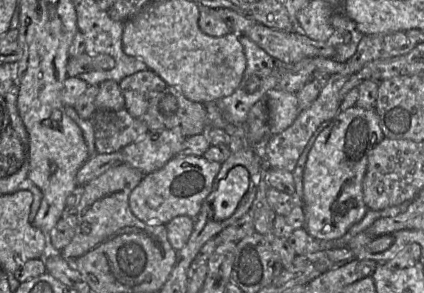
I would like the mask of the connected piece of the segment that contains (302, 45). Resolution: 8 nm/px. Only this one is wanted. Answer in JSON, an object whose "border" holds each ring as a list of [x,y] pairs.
{"border":[[[254,24],[245,31],[244,36],[284,65],[290,65],[306,58],[333,59],[335,56],[335,48],[330,40],[315,41],[301,31],[284,32]]]}

